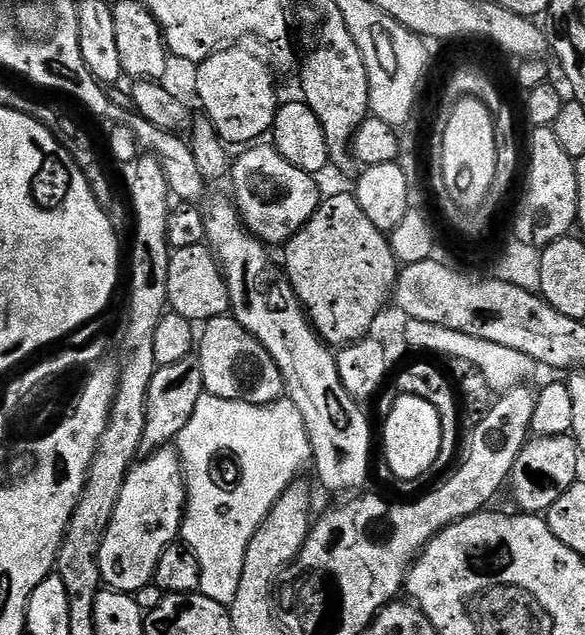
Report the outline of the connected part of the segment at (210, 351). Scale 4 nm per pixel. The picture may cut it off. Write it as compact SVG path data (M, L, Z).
M233 316L214 318L205 323L196 357L204 376L204 391L211 399L223 402L247 402L257 406L269 406L283 397L284 387L280 368L268 356L268 352Z

